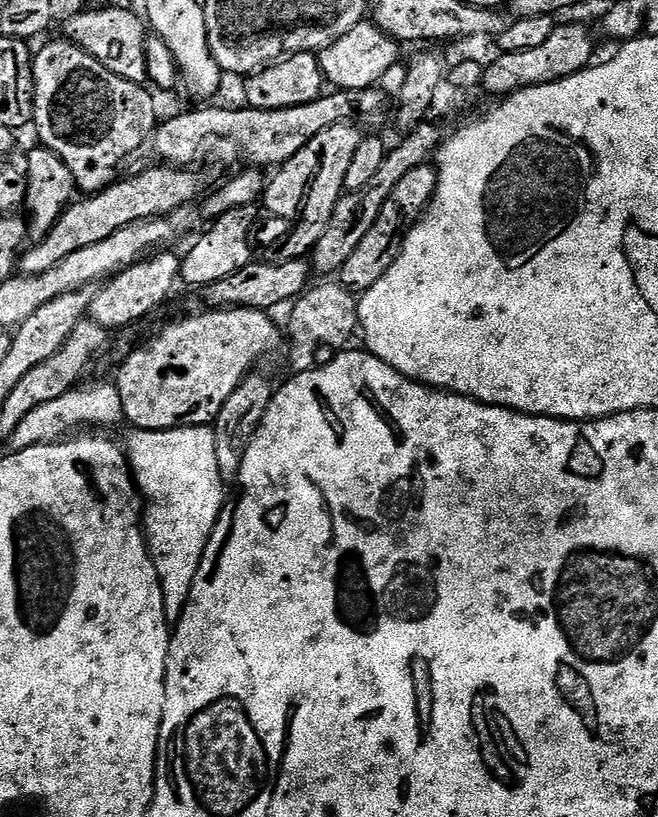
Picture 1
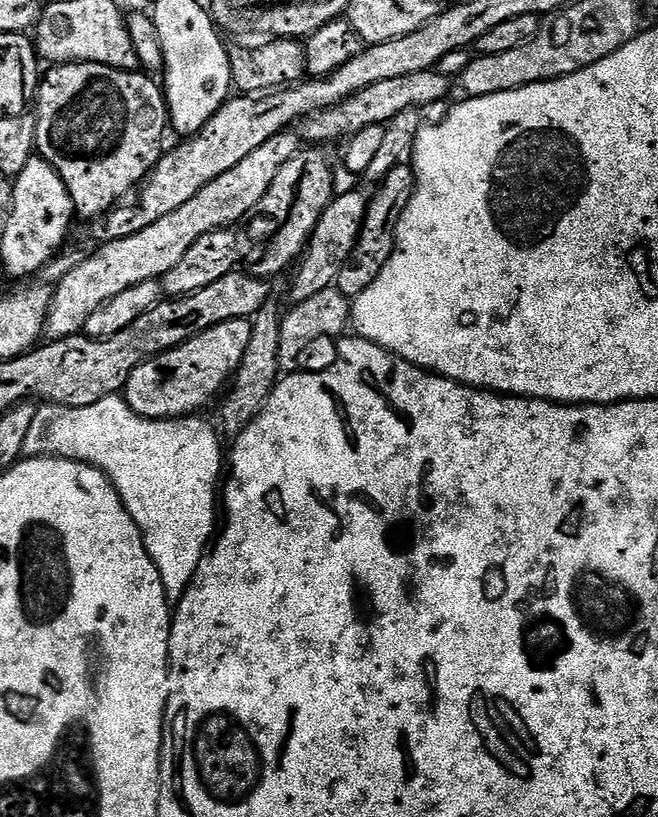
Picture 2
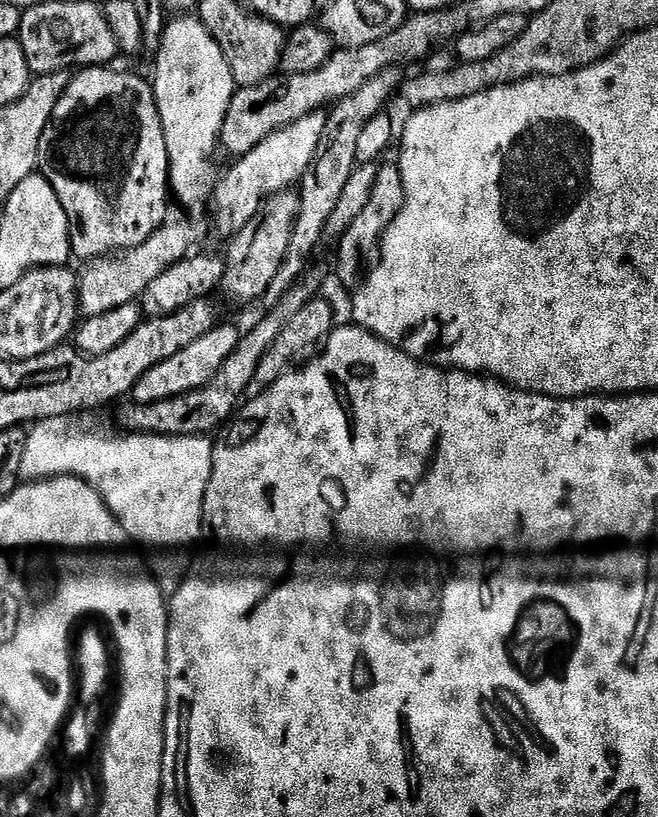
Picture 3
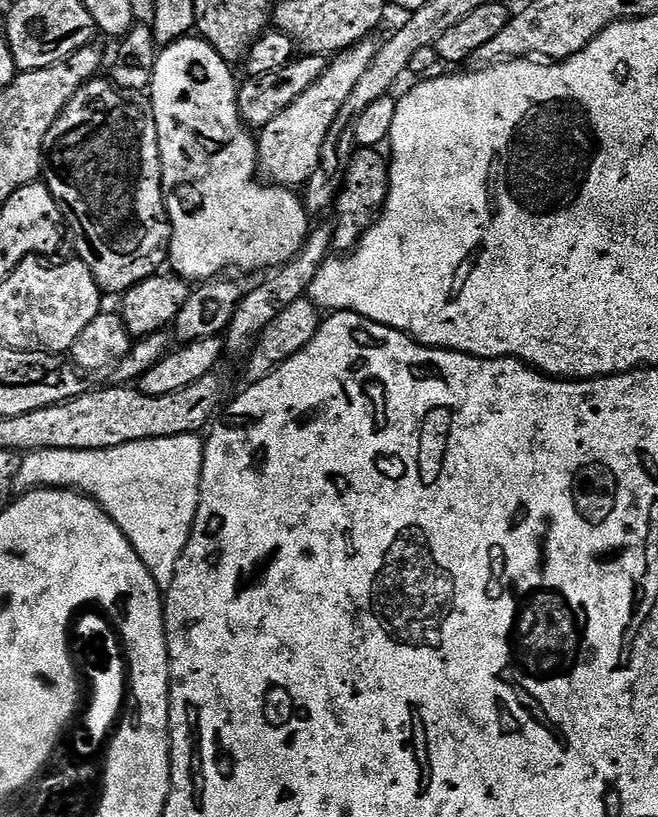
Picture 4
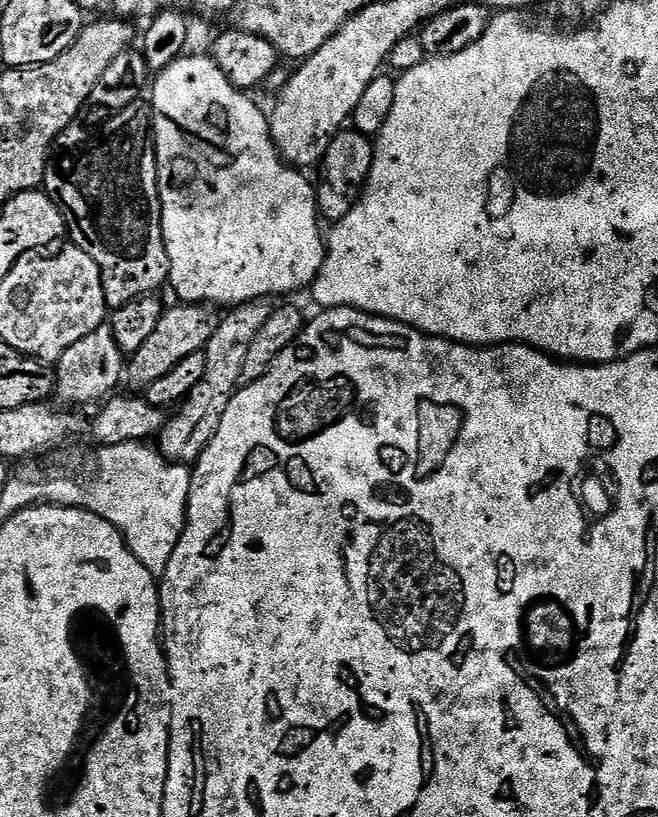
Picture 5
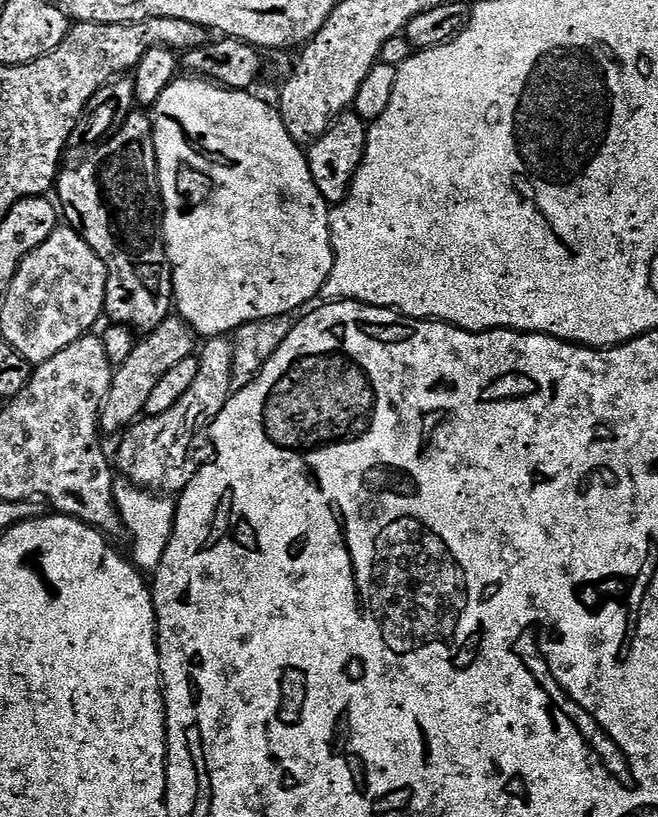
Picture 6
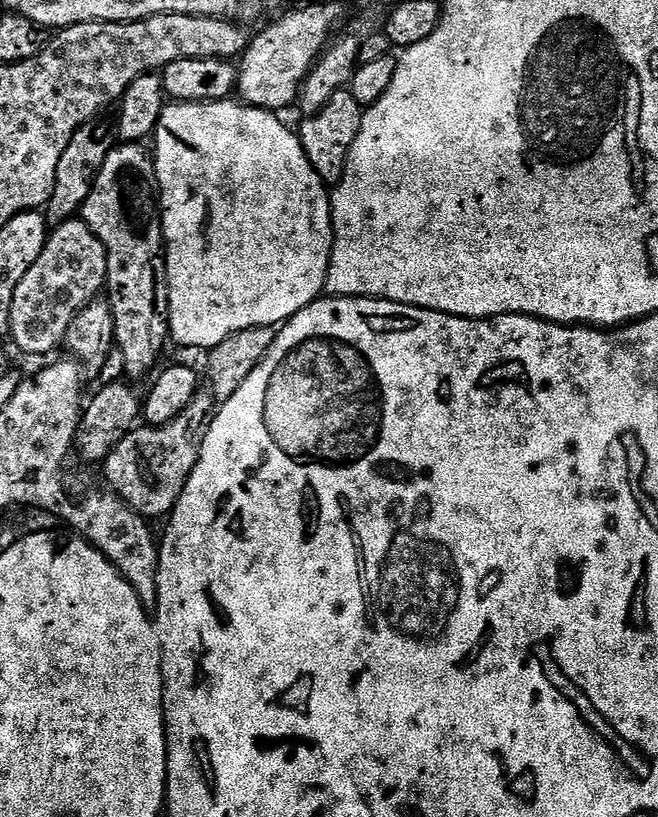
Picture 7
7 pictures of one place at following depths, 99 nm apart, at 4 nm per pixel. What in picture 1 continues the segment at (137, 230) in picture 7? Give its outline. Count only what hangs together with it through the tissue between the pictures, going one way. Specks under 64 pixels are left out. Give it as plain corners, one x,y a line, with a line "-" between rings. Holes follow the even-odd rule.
59,38
60,40
52,40
45,46
41,52
37,51
32,58
32,73
36,79
36,114
34,117
34,129
40,135
39,143
43,147
50,149
54,154
58,154
58,158
62,158
62,162
66,162
66,170
70,170
70,174
74,178
77,189
81,193
91,194
100,192
103,188
108,187
117,179
116,167
123,162
127,156
132,156
140,147
147,145
151,141
153,132
158,127
158,119
156,120
156,100
147,92
144,84
135,84
126,78
118,78
118,74
111,72
102,62
98,62
88,52
83,52
77,44
73,44
67,38

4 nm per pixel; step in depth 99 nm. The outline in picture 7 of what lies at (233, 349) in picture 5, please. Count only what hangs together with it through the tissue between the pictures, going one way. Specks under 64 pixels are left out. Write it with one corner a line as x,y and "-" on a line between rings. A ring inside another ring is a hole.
198,390
190,406
186,406
186,410
182,410
182,414
178,414
178,418
170,424
133,428
130,434
126,434
126,438
122,438
122,442
118,442
118,446
114,446
108,459
103,461
107,487
122,497
139,516
167,517
176,507
198,462
200,447
217,408
218,401
211,391

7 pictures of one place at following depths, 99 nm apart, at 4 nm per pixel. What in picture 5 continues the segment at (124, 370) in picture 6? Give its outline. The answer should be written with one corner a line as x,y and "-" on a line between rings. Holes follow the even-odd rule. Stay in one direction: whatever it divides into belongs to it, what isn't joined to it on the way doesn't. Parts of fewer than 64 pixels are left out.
176,302
173,303
173,308
172,305
165,307
164,313
162,314
162,318
158,318
158,326
156,327
155,330
152,331
150,334
150,339
143,344
142,347
138,349
137,352
135,352
134,355
127,361
126,364
126,384
129,384
130,387
129,389
132,390
146,390
149,388
149,386
156,381
158,378
162,378
166,374
170,374
170,370
174,370
174,366
178,366
178,362
182,362
182,358
190,358
190,354
194,354
195,352
203,352
204,348
207,346
207,342
210,341
210,338
213,337
214,335
214,330
216,330
219,326
219,322
222,317
222,312
217,305
214,304
185,304
183,302

